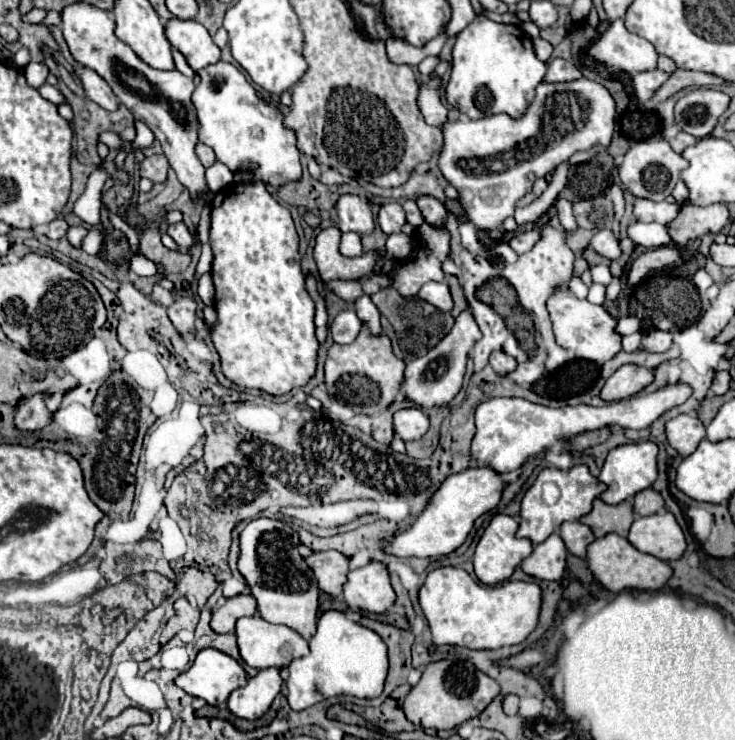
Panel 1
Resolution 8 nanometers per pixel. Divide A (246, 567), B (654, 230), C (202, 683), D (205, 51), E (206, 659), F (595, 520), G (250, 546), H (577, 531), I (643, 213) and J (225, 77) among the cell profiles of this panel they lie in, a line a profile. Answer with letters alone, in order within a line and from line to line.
A G
B
C E
D
F
H
I
J

